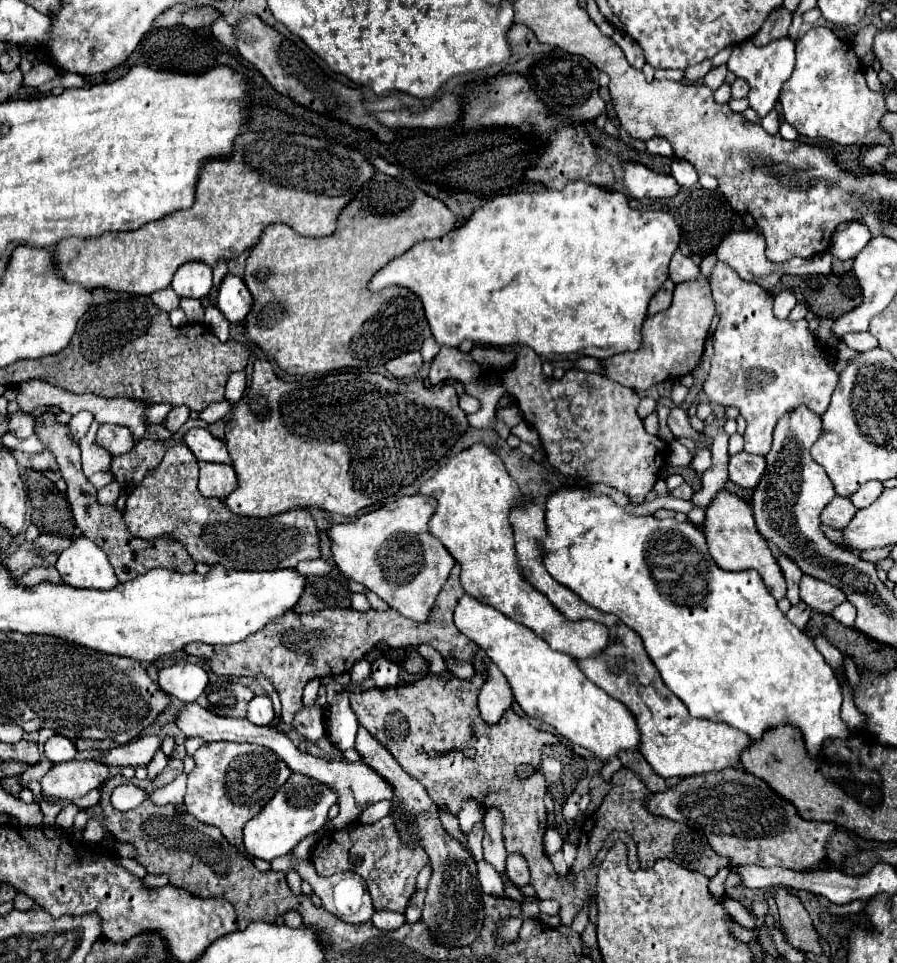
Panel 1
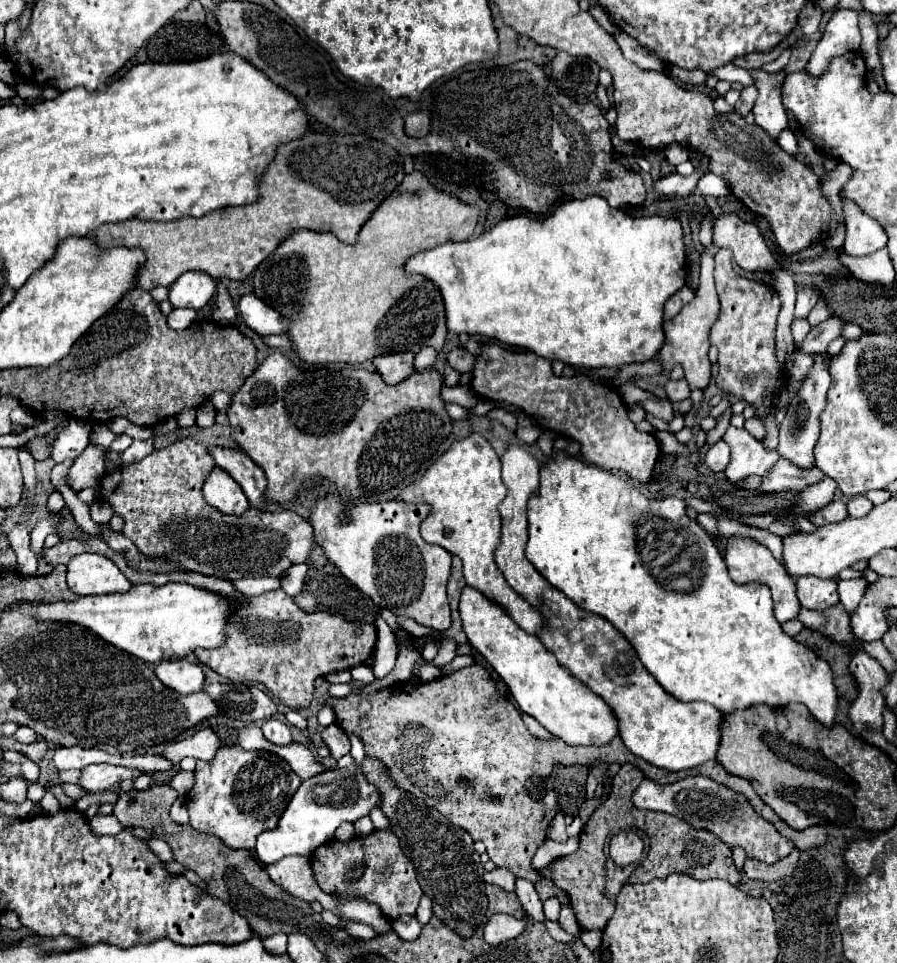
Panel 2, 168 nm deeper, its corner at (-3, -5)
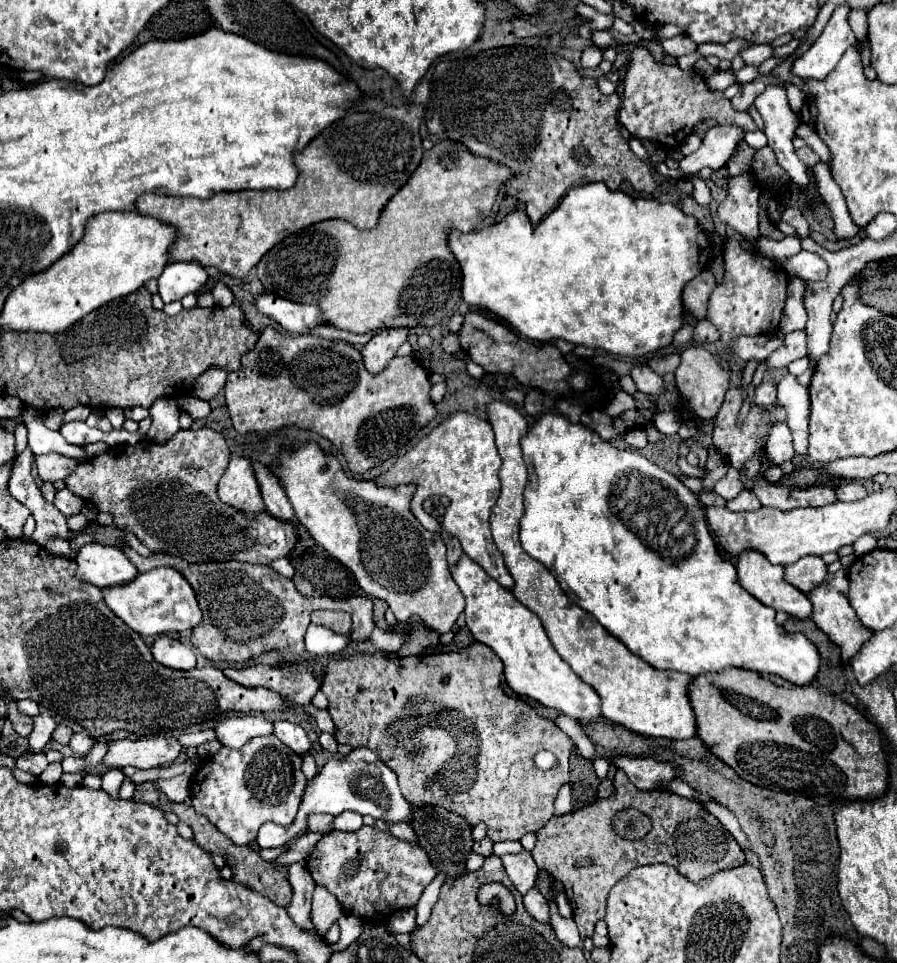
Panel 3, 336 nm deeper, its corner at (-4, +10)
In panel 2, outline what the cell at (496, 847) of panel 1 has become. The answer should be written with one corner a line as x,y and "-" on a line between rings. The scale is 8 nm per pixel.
496,869
496,871
490,871
484,875
484,881
486,883
492,883
492,885
498,885
498,887
504,887
504,891
514,891
514,875
506,869

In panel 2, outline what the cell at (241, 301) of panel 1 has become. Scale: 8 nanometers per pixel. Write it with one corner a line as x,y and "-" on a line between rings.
252,293
240,297
238,311
240,311
240,317
246,321
246,325
260,335
270,335
270,333
282,335
286,331
288,321

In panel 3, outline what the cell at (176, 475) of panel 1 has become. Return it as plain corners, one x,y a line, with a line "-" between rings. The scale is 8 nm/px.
179,430
167,442
141,440
135,446
117,444
101,456
93,456
79,462
75,472
67,476
65,486
79,498
95,504
99,512
109,512
113,516
113,526
119,530
133,532
147,548
153,552
165,552
171,556
181,556
183,560
195,562
225,562
239,560
251,564
271,564
283,558
295,546
295,532
291,522
281,522
271,514
263,512
255,520
247,520
245,514
227,506
217,496
217,480
221,478
221,464
227,464
231,450
225,438
211,430

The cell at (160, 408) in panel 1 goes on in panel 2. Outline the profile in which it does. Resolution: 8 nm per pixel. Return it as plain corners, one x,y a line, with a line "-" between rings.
98,427
98,429
94,429
94,433
92,433
94,443
100,443
102,447
110,447
116,437
118,437
118,435
114,435
112,431
108,431
106,427

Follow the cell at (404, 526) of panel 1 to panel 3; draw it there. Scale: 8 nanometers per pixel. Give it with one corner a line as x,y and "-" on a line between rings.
317,442
299,444
297,450
283,452
277,458
277,466
271,470
279,480
281,488
295,510
297,520
309,530
321,548
325,548
335,560
347,566
359,586
373,598
381,598
389,604
397,620
409,620
411,616
419,618
421,624
437,634
445,634
453,628
461,612
465,610
463,594
449,576
445,560
445,544
437,532
425,530
417,518
411,514
409,502
415,492
415,484
401,484
395,488
381,488
369,480
349,478
339,460
331,454
325,454

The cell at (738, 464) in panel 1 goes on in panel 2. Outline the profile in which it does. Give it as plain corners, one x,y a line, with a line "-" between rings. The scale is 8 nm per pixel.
778,459
766,475
762,475
762,481
758,485
758,491
770,493
770,491
790,491
790,489
804,489
806,485
816,483
822,479
822,471
802,471
796,465
788,463
786,459

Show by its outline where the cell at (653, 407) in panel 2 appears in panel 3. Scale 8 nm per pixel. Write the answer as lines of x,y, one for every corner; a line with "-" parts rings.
635,364
631,368
631,378
637,384
637,390
643,394
659,394
663,390
663,380
645,364

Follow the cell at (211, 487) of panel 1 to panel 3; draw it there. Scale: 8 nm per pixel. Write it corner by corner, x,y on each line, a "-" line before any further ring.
237,454
231,456
229,466
217,484
217,494
221,502
243,512
251,520
259,512
265,512
261,488
259,488
259,482
255,480
251,460
243,456
237,456

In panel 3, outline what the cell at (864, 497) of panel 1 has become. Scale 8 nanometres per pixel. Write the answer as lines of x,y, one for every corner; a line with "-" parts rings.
847,482
847,484
841,484
839,488
835,488
835,494
837,494
839,502
855,502
855,500
865,498
867,490
861,482

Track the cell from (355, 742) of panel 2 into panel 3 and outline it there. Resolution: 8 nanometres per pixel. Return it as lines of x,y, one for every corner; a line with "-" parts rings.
357,748
347,756
341,758
331,758
323,770
315,776
311,784
307,784
307,790
303,794
301,808
297,812
297,818
289,826
277,826
273,822
267,822
259,828
257,834
257,844
261,848
279,848
285,846
289,840
293,840
307,824
307,816
311,812
327,812
327,814
341,814
345,810
353,810
359,814
369,814
373,818
381,818
387,824
395,822
411,822
411,804
405,800
405,796
399,790
397,776
395,772
385,766
375,752
369,748

